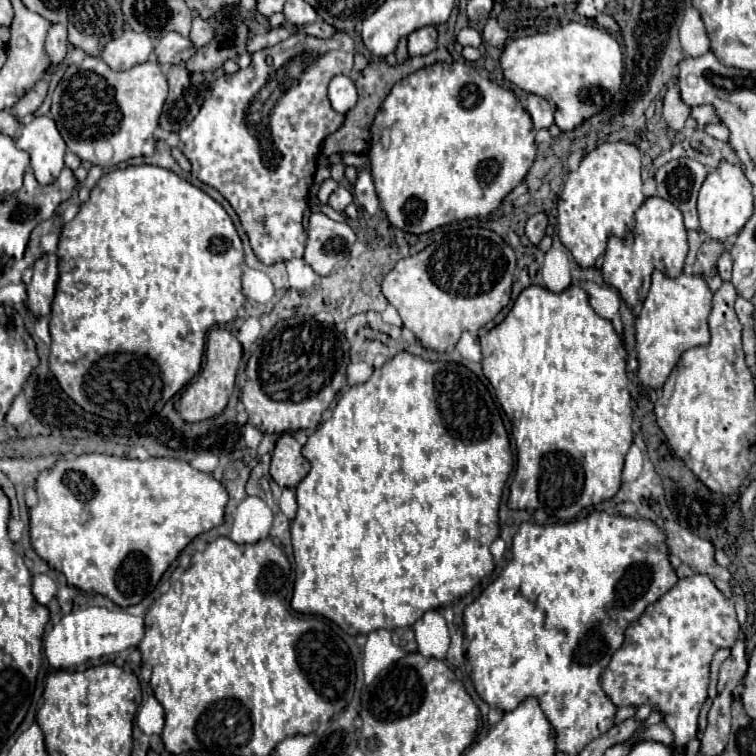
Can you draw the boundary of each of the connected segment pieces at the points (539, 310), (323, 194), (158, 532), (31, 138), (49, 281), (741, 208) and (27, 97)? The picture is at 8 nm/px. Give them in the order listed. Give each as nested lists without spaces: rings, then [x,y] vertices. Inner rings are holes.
[[[529,285],[527,289],[523,289],[519,293],[519,297],[515,299],[507,317],[497,327],[493,327],[489,333],[485,333],[481,337],[481,351],[483,351],[483,361],[481,361],[483,373],[495,387],[497,399],[511,421],[511,433],[513,433],[515,445],[517,445],[517,471],[515,471],[515,477],[509,487],[511,489],[509,509],[533,509],[533,511],[545,509],[553,521],[565,521],[565,519],[577,517],[581,513],[581,509],[585,509],[589,505],[597,505],[605,499],[611,499],[619,491],[623,461],[625,461],[625,455],[633,441],[633,429],[631,429],[633,411],[631,411],[631,395],[627,391],[629,379],[627,379],[627,363],[625,363],[627,353],[625,353],[621,335],[613,329],[613,323],[599,317],[593,311],[593,307],[589,305],[589,295],[585,293],[585,289],[581,289],[579,285],[571,285],[561,293],[553,293],[541,285]]]
[[[331,178],[322,183],[317,195],[319,201],[321,203],[326,203],[329,196],[331,195],[333,190],[337,189],[338,185],[339,184]]]
[[[99,453],[81,455],[77,459],[59,459],[53,469],[47,469],[47,471],[43,471],[37,477],[37,495],[39,495],[39,503],[37,503],[37,507],[33,507],[29,511],[31,545],[33,545],[33,549],[53,569],[65,573],[69,585],[73,585],[77,589],[83,589],[83,591],[101,593],[101,595],[109,597],[119,607],[129,607],[129,605],[141,603],[145,599],[145,595],[149,595],[157,587],[161,575],[169,569],[169,565],[177,559],[177,555],[197,535],[201,535],[205,531],[211,531],[213,527],[217,527],[217,525],[223,523],[223,519],[225,519],[225,505],[229,501],[227,489],[211,473],[197,471],[197,469],[193,469],[185,461],[175,461],[175,459],[145,459],[145,461],[137,461],[137,459],[129,459],[129,457],[113,457],[113,455],[99,455]]]
[[[35,117],[29,125],[23,125],[23,135],[17,139],[17,147],[31,157],[31,169],[41,185],[53,183],[65,167],[65,141],[61,139],[51,117]]]
[[[45,253],[35,261],[33,267],[33,279],[27,285],[27,295],[29,295],[29,309],[45,317],[51,313],[51,301],[55,297],[55,285],[59,277],[59,267],[57,267],[57,255],[55,253]]]
[[[721,161],[715,171],[711,171],[703,187],[699,191],[699,221],[701,229],[713,237],[713,239],[727,239],[729,235],[737,235],[741,227],[747,223],[749,215],[753,215],[753,193],[751,193],[751,183],[747,181],[743,169],[739,165],[731,165],[727,161]]]
[[[41,79],[37,81],[21,99],[15,107],[11,107],[13,115],[17,115],[17,119],[23,119],[27,113],[33,113],[41,107],[43,99],[47,97],[47,87],[49,87],[49,81],[47,79]]]

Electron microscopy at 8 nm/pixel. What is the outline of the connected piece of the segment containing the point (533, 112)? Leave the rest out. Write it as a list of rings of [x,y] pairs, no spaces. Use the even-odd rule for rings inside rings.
[[[529,95],[527,111],[535,123],[535,129],[543,129],[543,127],[553,125],[553,107],[547,103],[547,99],[543,99],[539,95]]]

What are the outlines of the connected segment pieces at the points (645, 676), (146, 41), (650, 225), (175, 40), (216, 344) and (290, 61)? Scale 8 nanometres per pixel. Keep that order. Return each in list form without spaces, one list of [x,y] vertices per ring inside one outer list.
[[[693,575],[679,579],[679,583],[667,591],[659,601],[647,607],[639,621],[635,621],[627,635],[623,647],[613,655],[609,667],[603,673],[603,689],[615,705],[651,705],[661,709],[665,723],[675,733],[675,743],[685,745],[697,733],[697,717],[707,699],[709,687],[709,665],[717,649],[731,647],[737,639],[739,627],[735,619],[733,603],[713,585],[707,575]]]
[[[127,29],[121,37],[111,39],[101,53],[101,59],[113,71],[127,71],[137,63],[145,63],[153,51],[153,41],[147,35]]]
[[[647,197],[645,203],[635,213],[635,227],[627,233],[625,239],[615,235],[607,241],[605,261],[603,261],[603,279],[607,285],[617,287],[619,295],[629,307],[641,303],[649,291],[649,281],[653,269],[661,269],[669,277],[683,273],[683,263],[687,257],[687,229],[683,225],[681,211],[661,197]]]
[[[169,33],[161,37],[155,45],[155,57],[161,65],[163,63],[169,63],[169,65],[185,63],[187,59],[193,57],[193,51],[195,51],[193,43],[189,43],[187,37],[181,37],[177,33]]]
[[[227,329],[209,331],[207,351],[205,351],[205,357],[207,357],[205,367],[199,373],[199,377],[181,393],[179,415],[181,415],[183,421],[195,423],[195,421],[211,419],[211,417],[223,413],[223,409],[227,405],[227,399],[233,391],[233,385],[235,385],[235,375],[237,375],[241,355],[243,355],[243,347],[231,331],[227,331]]]
[[[337,31],[333,37],[329,39],[319,39],[319,37],[311,37],[311,35],[305,35],[305,33],[293,33],[289,39],[273,45],[273,47],[267,47],[267,49],[261,49],[259,53],[253,53],[253,59],[251,59],[251,65],[247,69],[239,69],[237,73],[233,75],[223,75],[215,81],[213,89],[211,89],[211,95],[203,101],[197,117],[193,119],[191,125],[187,125],[185,129],[179,131],[181,135],[181,141],[179,141],[179,149],[183,151],[183,155],[191,161],[193,169],[191,169],[191,175],[197,177],[199,181],[203,181],[205,185],[211,185],[213,189],[217,189],[229,203],[231,207],[235,209],[235,213],[239,215],[241,219],[241,225],[245,229],[245,233],[249,235],[249,241],[251,241],[251,247],[257,255],[257,259],[261,259],[265,265],[273,265],[277,261],[287,261],[287,259],[295,259],[295,257],[303,257],[303,251],[305,251],[305,243],[307,243],[307,233],[303,229],[303,213],[309,208],[309,189],[313,185],[313,175],[317,170],[317,158],[319,157],[319,151],[321,151],[321,145],[323,145],[323,139],[337,131],[343,123],[343,115],[337,115],[337,111],[333,111],[329,107],[329,99],[327,99],[327,85],[329,81],[335,77],[335,75],[349,75],[353,69],[353,39],[345,33],[345,31]]]

